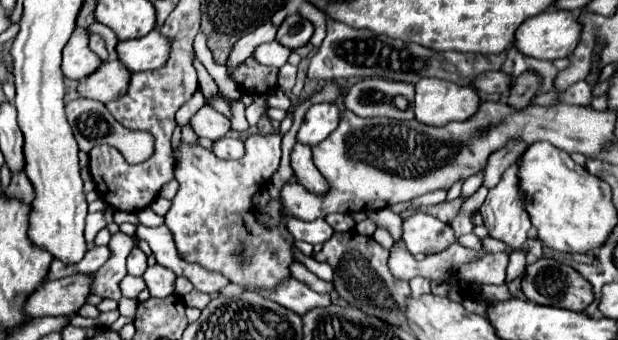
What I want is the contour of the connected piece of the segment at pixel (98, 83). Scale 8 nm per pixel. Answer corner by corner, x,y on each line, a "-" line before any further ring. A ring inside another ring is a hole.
104,61
104,65
98,71
80,81
78,91
82,97
108,103
116,97
122,97
128,91
130,77
132,73
128,73
128,69
124,69
120,61

